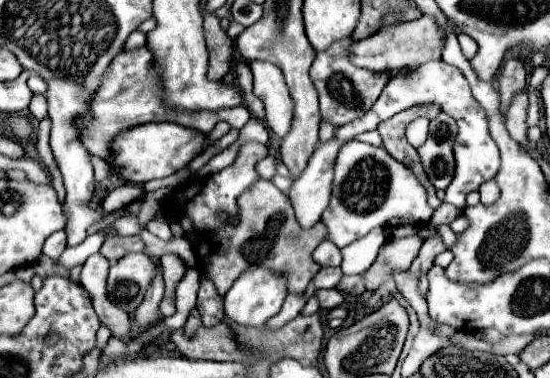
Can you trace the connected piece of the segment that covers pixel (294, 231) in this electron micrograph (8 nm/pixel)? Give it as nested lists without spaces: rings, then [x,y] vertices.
[[[261,179],[257,185],[247,189],[239,201],[239,215],[237,221],[231,223],[227,217],[223,219],[223,227],[207,231],[207,233],[195,233],[193,245],[195,253],[201,261],[201,271],[205,277],[209,277],[219,295],[225,295],[233,281],[253,265],[261,265],[273,271],[279,271],[287,277],[289,293],[303,293],[313,279],[313,275],[321,269],[319,263],[313,261],[311,253],[315,247],[325,241],[327,231],[325,225],[319,221],[311,229],[303,229],[293,213],[293,205],[285,193],[281,193],[271,181]]]

